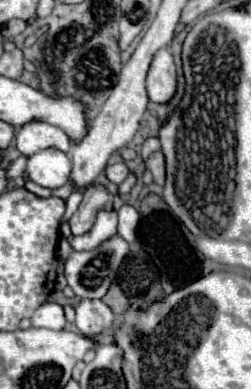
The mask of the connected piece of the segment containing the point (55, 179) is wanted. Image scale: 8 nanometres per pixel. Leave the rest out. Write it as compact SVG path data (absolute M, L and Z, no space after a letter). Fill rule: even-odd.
M43 149L29 157L27 177L37 185L57 189L71 177L71 161L59 149Z

